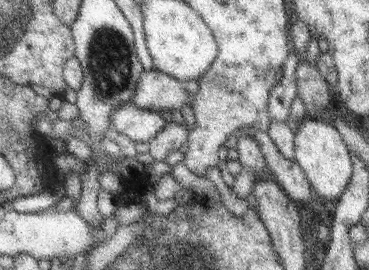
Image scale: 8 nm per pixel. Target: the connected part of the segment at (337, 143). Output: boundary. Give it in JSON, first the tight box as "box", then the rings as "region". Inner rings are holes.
{"box":[293,118,352,199],"region":[[[307,118],[297,124],[294,129],[293,161],[302,171],[313,193],[321,199],[331,199],[339,196],[352,174],[350,152],[328,122],[323,123],[316,118]]]}

